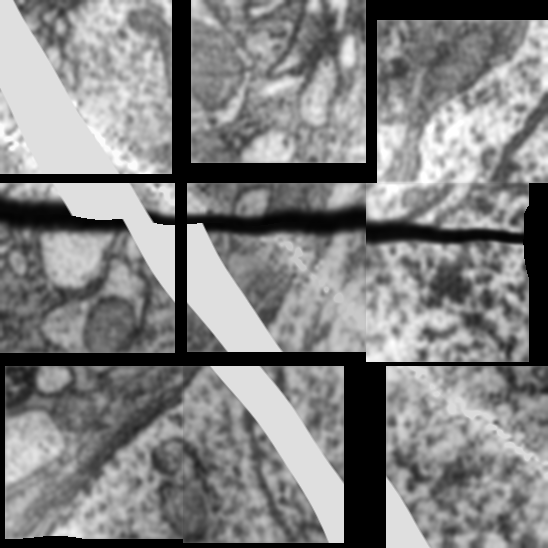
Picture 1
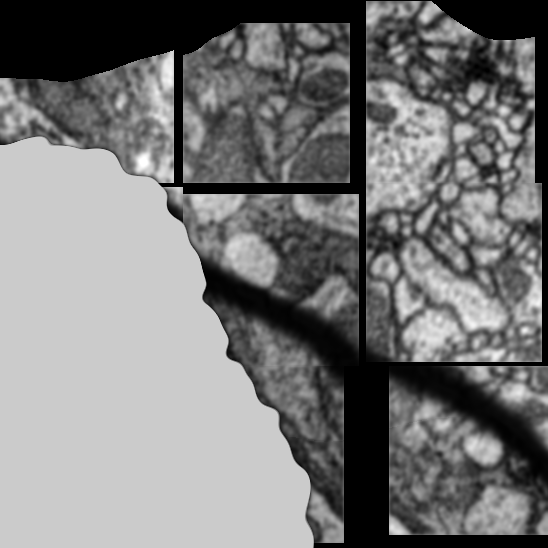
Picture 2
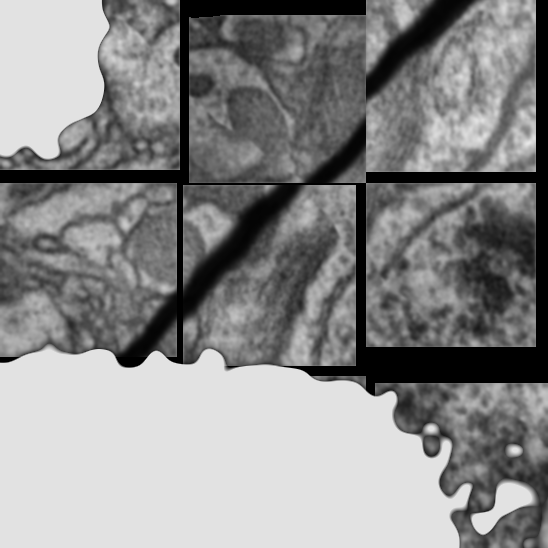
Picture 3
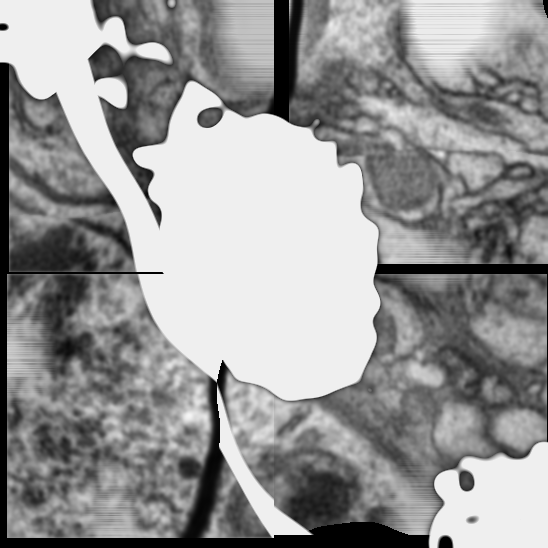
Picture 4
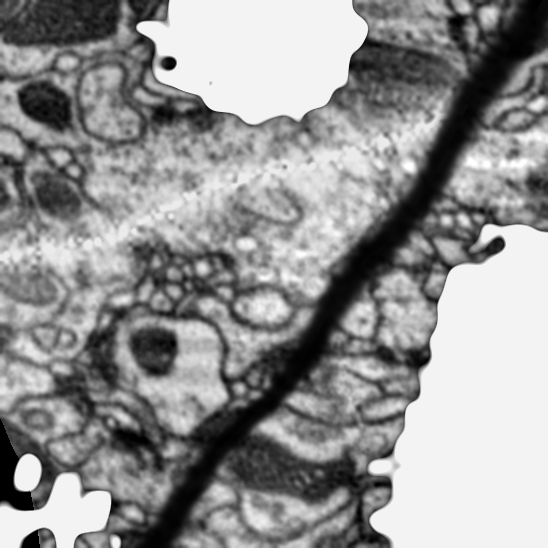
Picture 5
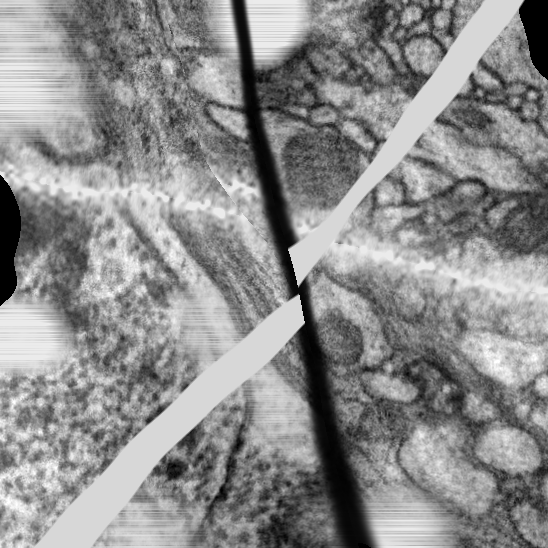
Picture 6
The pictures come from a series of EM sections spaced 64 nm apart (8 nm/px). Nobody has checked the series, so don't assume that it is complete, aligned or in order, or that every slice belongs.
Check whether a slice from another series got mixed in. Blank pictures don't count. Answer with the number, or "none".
5

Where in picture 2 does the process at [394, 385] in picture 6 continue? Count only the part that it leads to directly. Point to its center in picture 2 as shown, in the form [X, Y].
[487, 447]

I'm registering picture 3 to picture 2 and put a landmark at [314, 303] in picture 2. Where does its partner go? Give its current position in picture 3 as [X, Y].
[219, 223]

